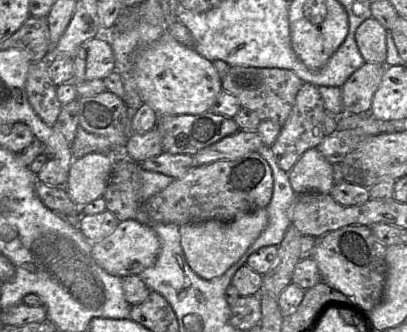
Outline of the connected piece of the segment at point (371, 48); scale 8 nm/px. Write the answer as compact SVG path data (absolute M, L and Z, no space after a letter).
M373 17L363 21L357 28L356 43L365 62L385 64L387 32L388 30Z

